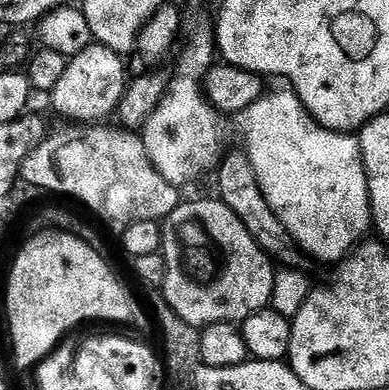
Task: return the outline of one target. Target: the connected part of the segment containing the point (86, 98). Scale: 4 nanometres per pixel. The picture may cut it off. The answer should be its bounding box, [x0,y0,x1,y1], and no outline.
[52,42,128,122]

